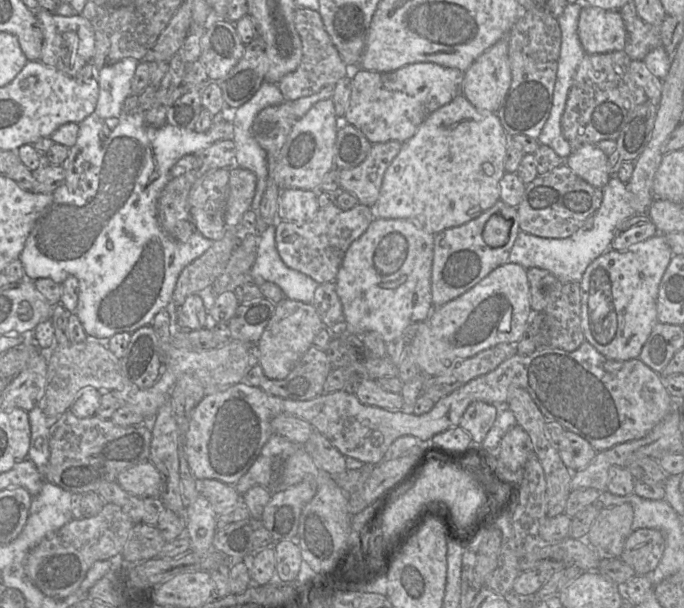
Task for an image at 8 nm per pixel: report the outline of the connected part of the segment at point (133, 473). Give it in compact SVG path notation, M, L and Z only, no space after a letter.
M150 460L125 469L118 475L117 482L135 496L161 498L160 472Z

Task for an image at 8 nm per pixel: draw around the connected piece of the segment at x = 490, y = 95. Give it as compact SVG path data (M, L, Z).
M509 35L483 52L464 72L463 95L478 110L496 113L511 84Z

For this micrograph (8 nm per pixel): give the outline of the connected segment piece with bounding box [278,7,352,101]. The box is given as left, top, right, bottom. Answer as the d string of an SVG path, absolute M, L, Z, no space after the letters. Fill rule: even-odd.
M297 7L294 17L295 28L301 38L302 57L297 69L285 75L278 83L285 100L293 101L318 93L328 85L335 85L350 72L334 46L318 11Z

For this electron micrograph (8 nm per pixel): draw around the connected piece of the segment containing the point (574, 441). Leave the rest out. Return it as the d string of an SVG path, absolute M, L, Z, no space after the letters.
M568 430L563 433L557 449L562 462L572 472L584 469L597 454L587 440Z

